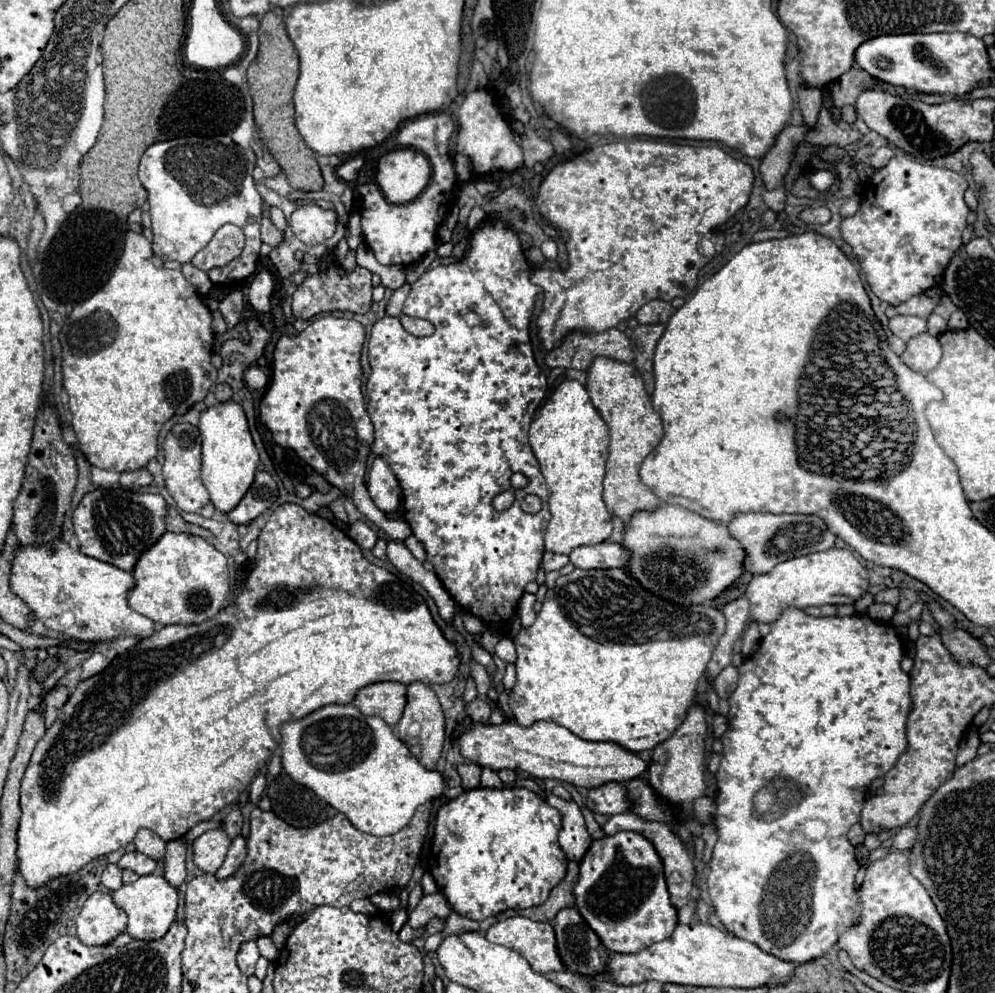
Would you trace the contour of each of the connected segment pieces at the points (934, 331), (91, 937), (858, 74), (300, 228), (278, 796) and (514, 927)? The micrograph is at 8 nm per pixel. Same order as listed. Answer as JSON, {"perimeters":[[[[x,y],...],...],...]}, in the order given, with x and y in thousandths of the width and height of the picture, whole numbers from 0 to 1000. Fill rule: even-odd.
{"perimeters":[[[[936,317],[934,321],[932,321],[932,333],[936,335],[936,337],[946,337],[946,335],[950,335],[952,333],[952,323],[948,321],[948,319],[944,319],[944,317]]],[[[95,897],[77,923],[77,946],[85,952],[110,952],[128,936],[128,921],[114,909],[112,899]]],[[[855,69],[849,76],[845,76],[845,80],[841,80],[837,84],[837,104],[845,104],[845,108],[849,106],[859,106],[861,98],[875,90],[879,86],[879,80],[867,72],[867,69]]],[[[317,204],[301,206],[290,221],[290,229],[307,247],[321,247],[335,239],[339,231],[339,215],[337,210],[323,210]]],[[[286,776],[278,780],[266,795],[272,805],[274,819],[294,833],[317,833],[337,823],[337,815],[321,805],[313,795],[296,789]]],[[[512,923],[493,932],[487,940],[493,950],[512,954],[526,962],[536,978],[568,978],[564,964],[560,962],[558,940],[552,930],[534,927],[530,923]]]]}

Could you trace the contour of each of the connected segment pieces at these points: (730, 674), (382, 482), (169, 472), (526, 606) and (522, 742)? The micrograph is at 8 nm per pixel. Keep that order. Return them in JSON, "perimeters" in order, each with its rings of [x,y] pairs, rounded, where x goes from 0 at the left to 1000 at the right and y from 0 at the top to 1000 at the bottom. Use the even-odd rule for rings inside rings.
{"perimeters":[[[[733,670],[733,672],[729,672],[721,680],[721,684],[719,684],[719,696],[721,696],[723,702],[731,704],[739,696],[739,692],[741,692],[741,672]]],[[[379,460],[375,464],[375,470],[369,482],[369,492],[373,503],[383,515],[397,515],[403,508],[403,490],[391,466],[385,460]]],[[[178,426],[166,440],[164,444],[164,456],[166,456],[166,466],[164,466],[164,482],[166,490],[176,503],[176,507],[190,517],[202,515],[210,507],[210,496],[202,484],[202,440],[200,432],[190,426]]],[[[528,597],[524,607],[522,607],[522,613],[520,613],[520,619],[524,623],[524,629],[526,631],[532,631],[538,623],[538,615],[536,615],[536,607],[538,607],[538,599],[534,597]]],[[[508,726],[504,730],[477,728],[461,742],[461,756],[467,764],[483,772],[493,772],[495,776],[522,774],[542,784],[560,784],[590,795],[612,787],[630,789],[650,778],[650,768],[642,760],[636,760],[618,748],[588,746],[572,734],[550,726],[540,726],[534,732],[524,732],[518,726]]]]}

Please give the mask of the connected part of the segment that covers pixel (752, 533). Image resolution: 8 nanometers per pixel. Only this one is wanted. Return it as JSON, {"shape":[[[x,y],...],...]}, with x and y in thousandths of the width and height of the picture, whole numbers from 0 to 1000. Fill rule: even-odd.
{"shape":[[[743,517],[735,527],[731,527],[733,537],[745,545],[751,563],[749,563],[749,575],[753,577],[773,577],[781,567],[831,555],[839,547],[839,539],[831,533],[829,525],[821,519],[775,519],[775,517]]]}

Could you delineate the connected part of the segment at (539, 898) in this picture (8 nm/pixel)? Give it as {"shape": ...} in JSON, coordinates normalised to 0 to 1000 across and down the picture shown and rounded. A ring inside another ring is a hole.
{"shape":[[[479,793],[449,807],[437,825],[435,835],[435,873],[433,881],[453,915],[469,925],[485,927],[508,915],[530,915],[544,911],[554,895],[568,883],[570,863],[560,849],[564,821],[532,795],[487,795]]]}

